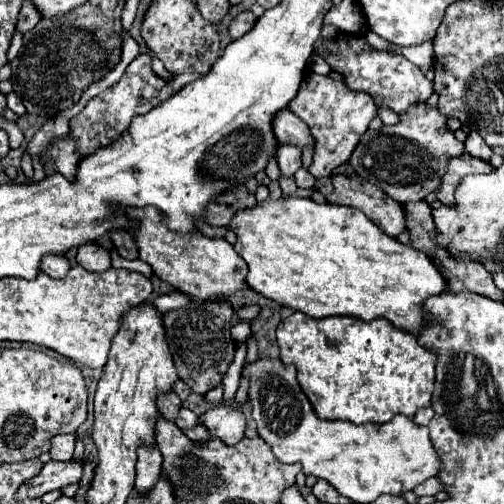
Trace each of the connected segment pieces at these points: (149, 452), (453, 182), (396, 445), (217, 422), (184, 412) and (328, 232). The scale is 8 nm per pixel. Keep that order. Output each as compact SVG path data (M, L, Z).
M142 447L136 463L136 493L148 493L160 481L163 458L156 447Z
M468 153L452 159L446 175L442 177L442 185L436 193L438 201L442 201L442 205L446 205L446 207L452 207L454 205L454 191L456 191L460 179L464 179L466 175L472 175L472 173L492 173L492 171L494 171L494 167L488 161L482 161L482 159L472 157Z
M258 357L244 365L242 375L250 379L248 397L258 435L272 447L274 455L282 463L300 463L306 475L326 479L350 501L372 503L384 493L400 495L428 477L436 477L440 457L430 443L428 429L418 427L410 417L396 415L384 425L322 421L302 387L298 387L294 365L284 365L282 359Z
M220 405L210 409L206 415L200 417L200 423L208 427L210 435L220 437L226 445L234 445L244 437L246 417L228 405Z
M186 407L180 409L178 417L176 417L176 425L182 429L194 429L198 425L198 415Z
M284 197L278 201L266 199L254 209L238 211L230 221L230 229L238 235L234 249L238 255L242 251L242 259L248 263L246 283L260 295L316 319L350 315L362 321L372 321L376 317L386 317L394 327L418 335L418 331L428 325L424 301L448 291L444 275L440 275L438 267L426 257L426 253L382 233L382 229L376 223L370 223L370 219L366 219L356 207L332 203L320 205L312 199L300 197Z

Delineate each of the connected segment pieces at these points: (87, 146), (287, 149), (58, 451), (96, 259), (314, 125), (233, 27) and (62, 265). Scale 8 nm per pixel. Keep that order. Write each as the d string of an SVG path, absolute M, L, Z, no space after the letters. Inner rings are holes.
M140 53L124 71L122 79L118 83L114 83L112 87L108 87L106 91L98 93L96 97L92 97L88 101L88 105L70 119L70 137L76 141L76 151L78 155L90 155L96 147L110 143L112 139L116 139L132 121L132 117L148 113L152 107L160 105L162 101L166 101L168 97L172 97L176 91L180 91L184 85L188 85L190 81L198 79L200 75L178 75L172 81L164 81L162 77L158 77L152 69L152 57L148 53Z
M280 145L278 147L278 155L276 155L280 173L284 177L294 177L294 173L302 167L300 157L302 157L302 153L300 153L298 147L294 147L294 145Z
M68 433L68 435L54 435L54 439L50 439L50 443L52 443L50 457L54 461L72 461L76 435L72 435L72 433Z
M82 245L78 249L76 261L86 269L86 271L106 271L112 267L112 259L110 259L110 251L100 247L100 245Z
M308 71L298 95L288 107L294 115L298 115L304 123L308 123L316 145L314 145L314 161L310 165L310 173L316 179L328 177L338 165L346 163L362 139L362 135L368 131L370 121L378 115L378 105L370 95L360 91L350 91L350 87L344 85L344 81L336 81L328 75L316 75L314 71Z
M244 11L238 17L234 17L234 21L230 23L230 35L232 35L232 39L238 39L244 33L248 33L254 27L254 23L256 23L256 17L254 17L252 11Z
M48 255L46 259L42 259L42 271L54 279L62 279L68 275L70 271L70 261L66 257L54 257L54 255Z

